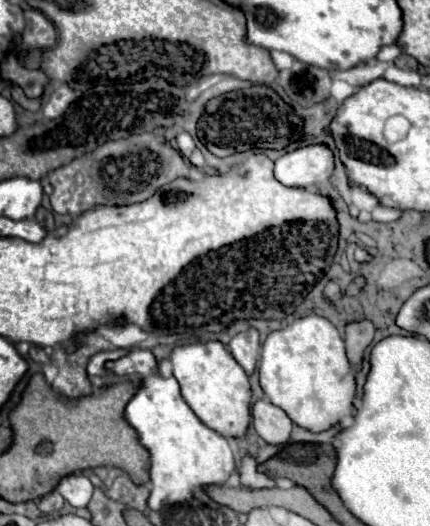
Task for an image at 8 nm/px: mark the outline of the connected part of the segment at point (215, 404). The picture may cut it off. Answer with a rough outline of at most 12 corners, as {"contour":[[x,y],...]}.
{"contour":[[221,342],[177,346],[181,396],[225,438],[251,424],[249,378]]}

